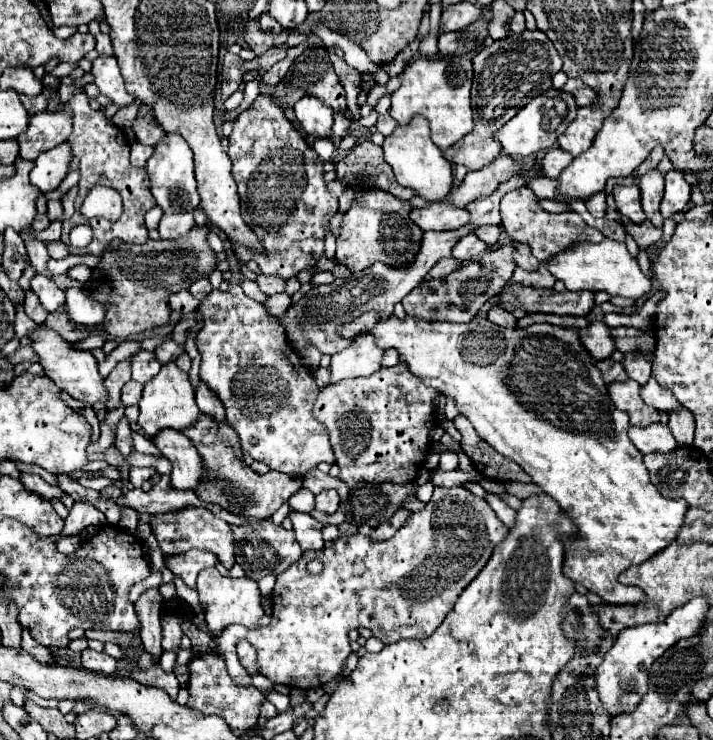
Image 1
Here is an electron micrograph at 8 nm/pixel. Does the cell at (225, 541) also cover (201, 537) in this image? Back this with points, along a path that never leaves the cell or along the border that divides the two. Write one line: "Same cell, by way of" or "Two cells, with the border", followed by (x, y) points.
Same cell, by way of (203, 535)

